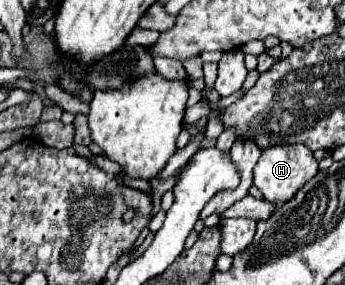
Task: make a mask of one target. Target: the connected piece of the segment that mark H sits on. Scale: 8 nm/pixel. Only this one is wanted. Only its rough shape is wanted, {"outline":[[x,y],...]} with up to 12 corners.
{"outline":[[303,144],[263,150],[253,184],[283,204],[319,172]]}

